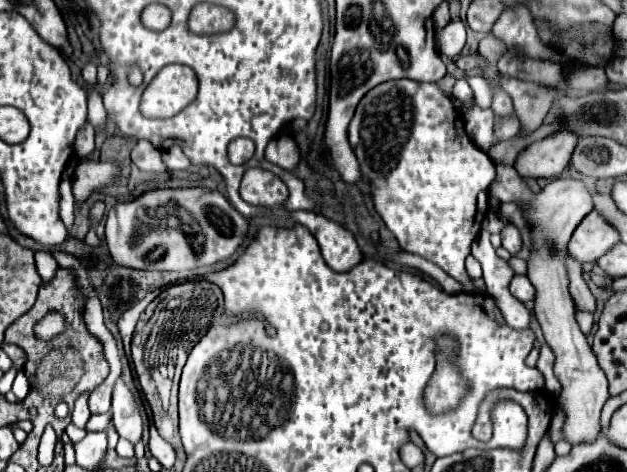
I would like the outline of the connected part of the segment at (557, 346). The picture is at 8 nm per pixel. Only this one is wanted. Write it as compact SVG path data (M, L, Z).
M499 164L495 184L491 186L491 196L495 196L499 202L519 202L526 207L525 217L533 240L533 251L527 262L527 278L531 280L537 292L533 314L541 324L545 342L555 354L555 376L561 382L559 406L565 412L563 438L573 446L583 444L587 440L595 440L595 436L601 434L599 414L605 400L609 398L607 378L599 368L597 358L585 340L585 334L579 330L575 322L575 304L567 288L569 280L564 264L573 230L593 210L591 190L585 188L581 180L555 178L539 192L539 196L531 196L531 192L527 192L527 186L523 184L523 178L515 172L515 168L505 168Z

